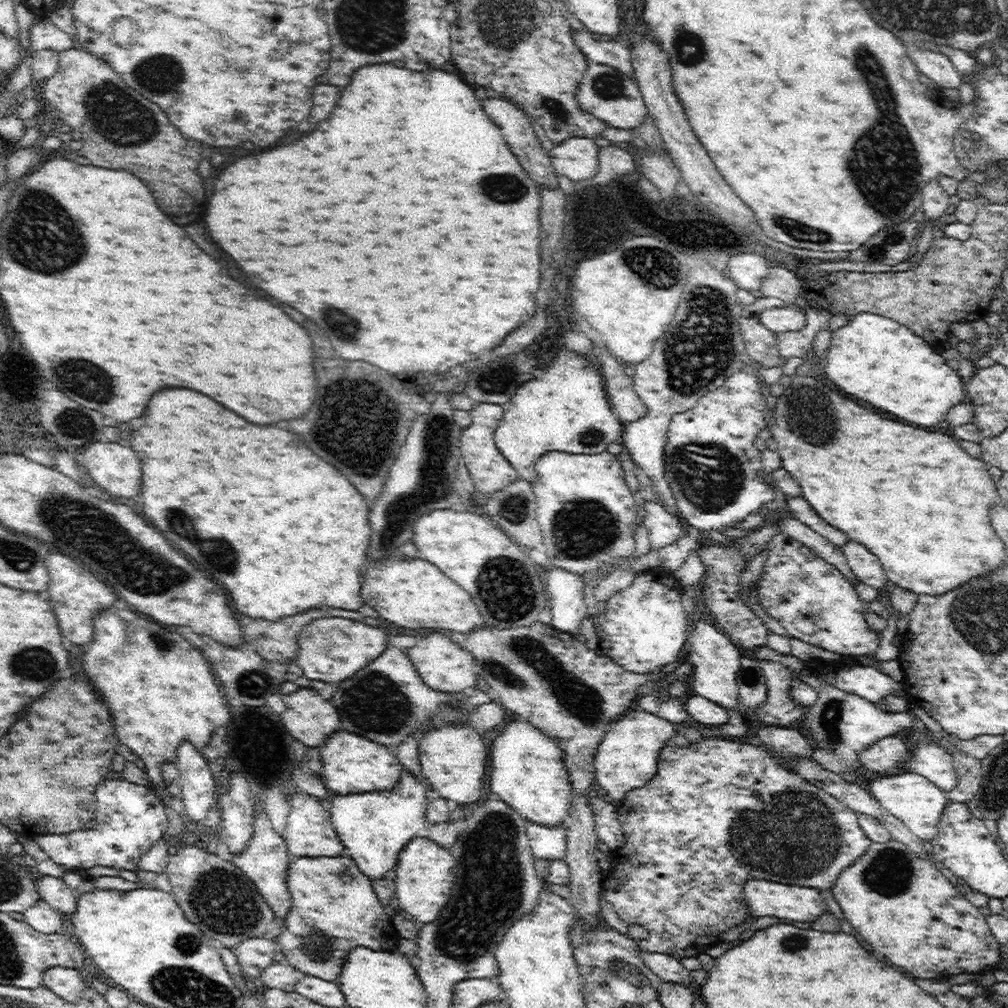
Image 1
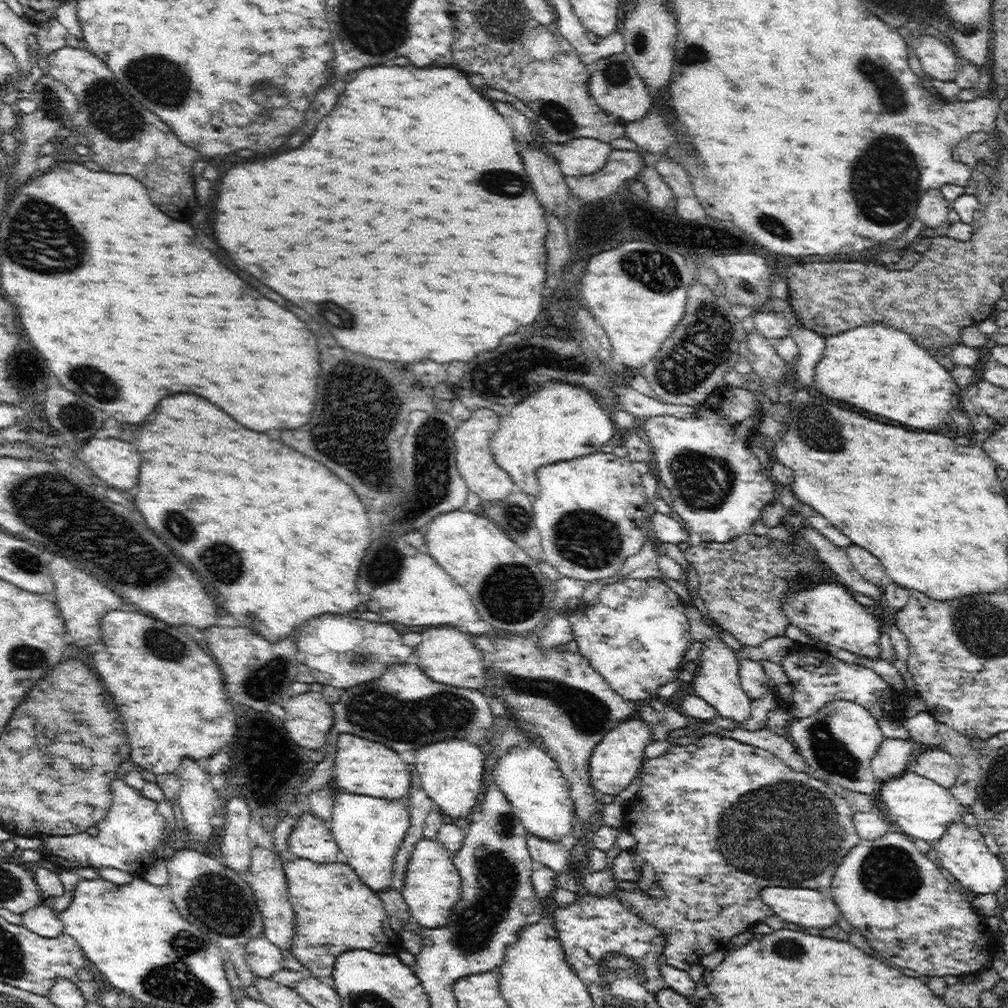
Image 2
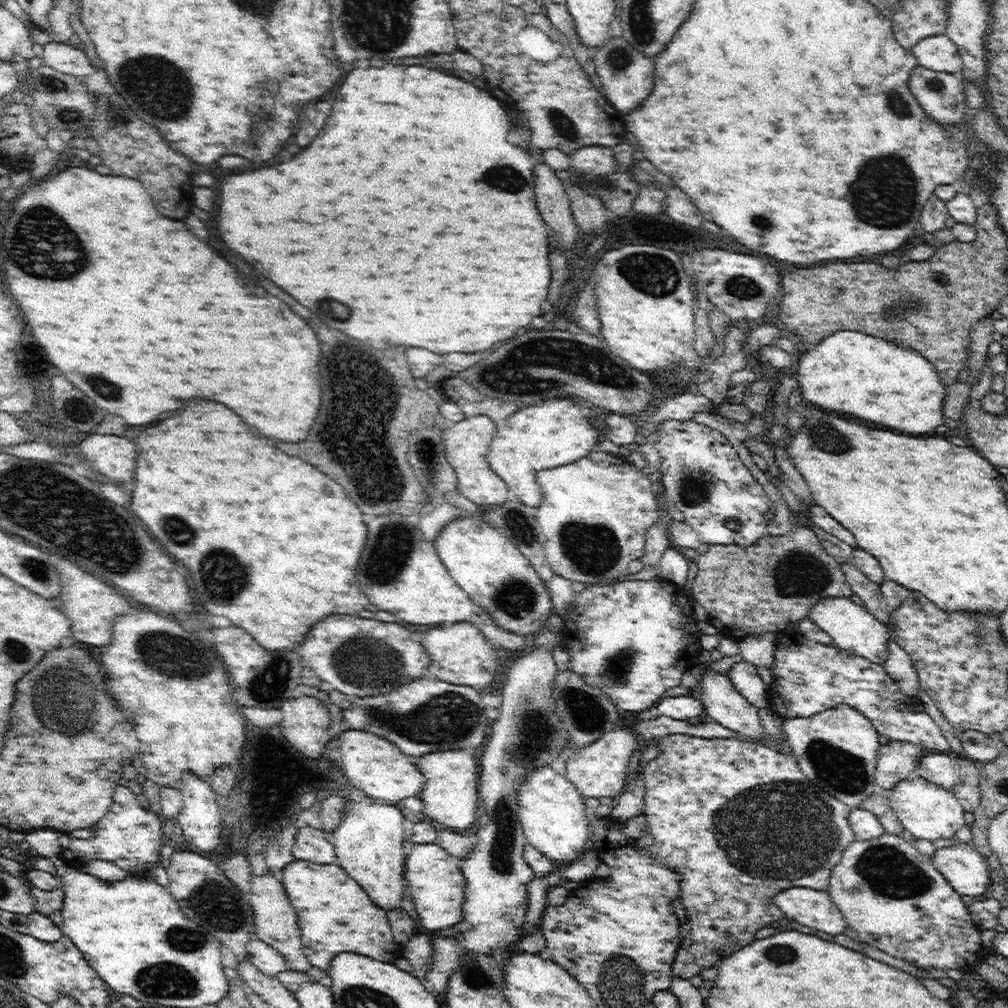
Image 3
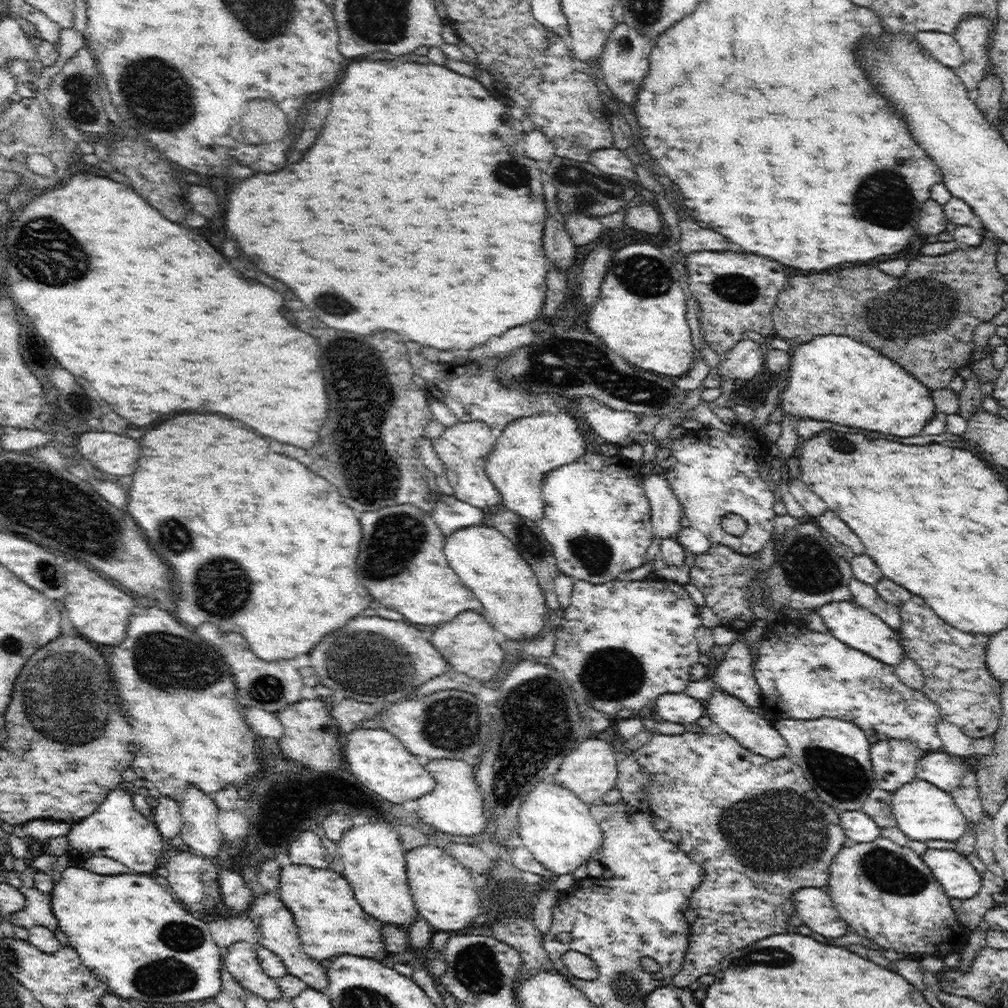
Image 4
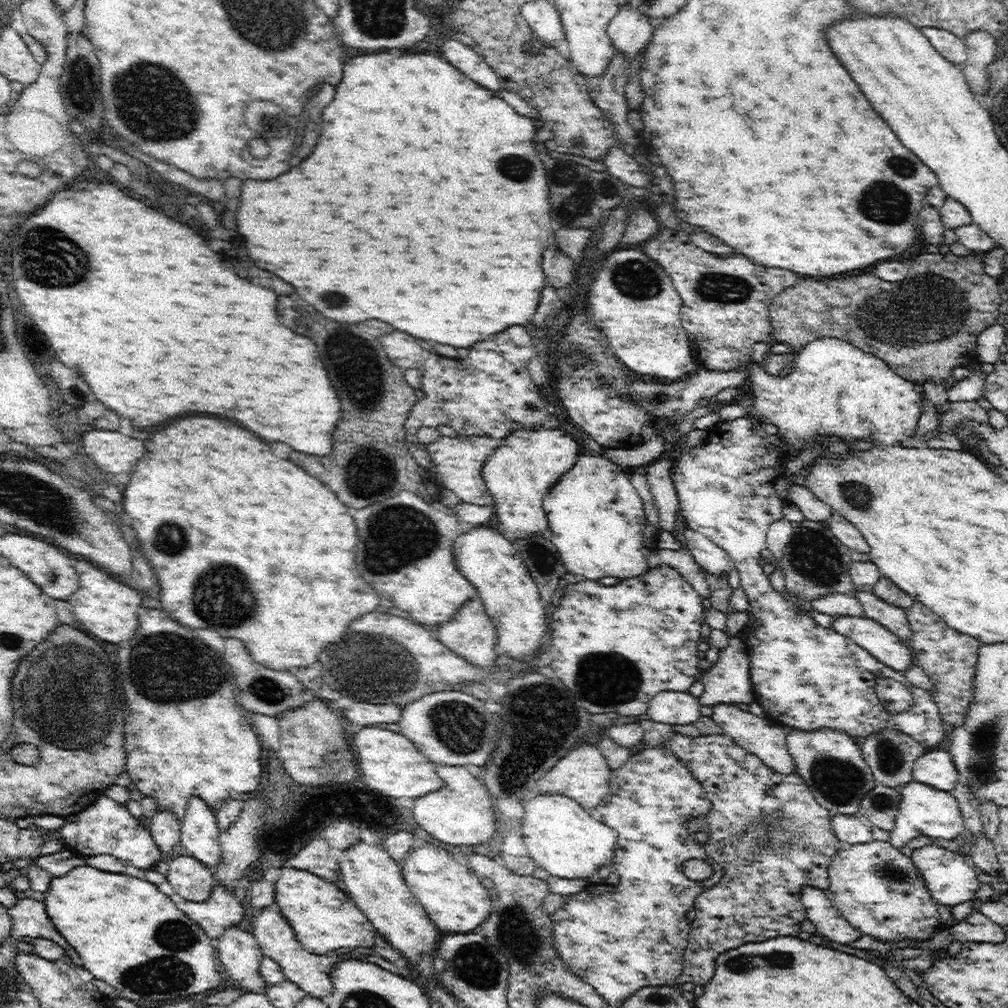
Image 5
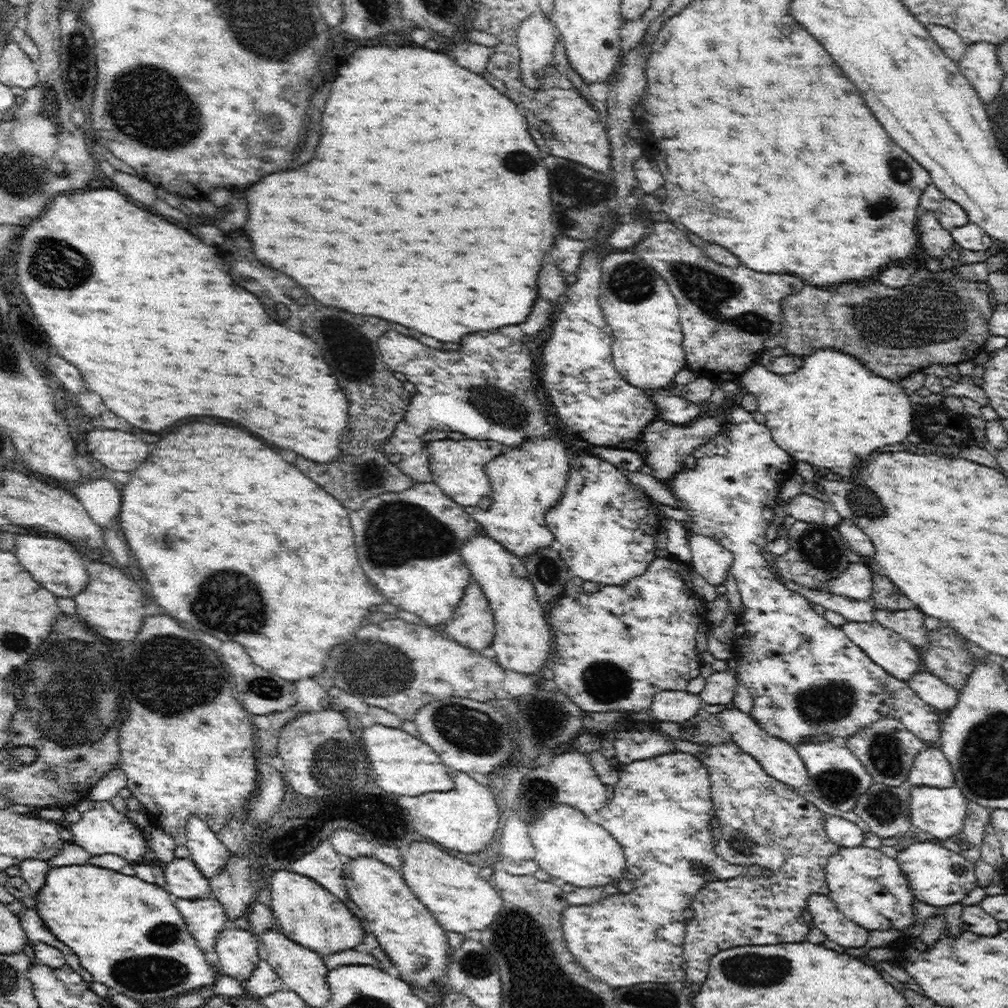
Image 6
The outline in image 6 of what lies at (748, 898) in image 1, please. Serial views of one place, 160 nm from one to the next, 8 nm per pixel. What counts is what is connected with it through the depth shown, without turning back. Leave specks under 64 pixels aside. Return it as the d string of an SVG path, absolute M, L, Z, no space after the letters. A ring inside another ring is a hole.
M828 894L810 895L807 910L812 914L816 928L822 930L832 942L838 942L846 948L860 948L866 944L869 930L849 918L844 918Z

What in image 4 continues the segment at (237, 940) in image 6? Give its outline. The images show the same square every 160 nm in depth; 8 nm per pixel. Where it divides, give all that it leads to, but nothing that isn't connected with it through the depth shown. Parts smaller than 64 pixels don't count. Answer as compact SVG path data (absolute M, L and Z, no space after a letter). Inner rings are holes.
M255 941L234 942L228 946L224 965L236 981L248 992L261 996L264 1000L282 998L275 978L268 976L261 967L255 951Z

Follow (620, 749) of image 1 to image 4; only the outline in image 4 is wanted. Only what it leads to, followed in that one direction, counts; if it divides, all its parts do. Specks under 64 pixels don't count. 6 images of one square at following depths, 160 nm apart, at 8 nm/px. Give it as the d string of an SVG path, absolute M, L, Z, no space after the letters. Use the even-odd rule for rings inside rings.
M592 738L583 740L570 754L567 754L559 764L556 774L551 777L554 783L570 789L581 801L590 805L601 801L608 790L616 787L618 778L616 742L606 742L603 739Z

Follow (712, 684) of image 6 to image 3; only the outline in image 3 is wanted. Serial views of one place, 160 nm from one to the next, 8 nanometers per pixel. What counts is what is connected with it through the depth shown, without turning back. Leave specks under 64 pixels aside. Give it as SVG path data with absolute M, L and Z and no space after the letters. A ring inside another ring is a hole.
M747 661L738 662L730 668L728 676L732 685L750 704L760 708L771 707L768 700L768 687L763 684L756 665Z

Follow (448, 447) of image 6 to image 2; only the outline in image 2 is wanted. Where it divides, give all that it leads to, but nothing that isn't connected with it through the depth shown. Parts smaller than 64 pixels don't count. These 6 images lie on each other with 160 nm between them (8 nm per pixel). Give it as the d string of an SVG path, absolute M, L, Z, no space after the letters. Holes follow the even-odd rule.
M487 406L478 407L471 411L467 421L459 423L454 432L458 472L469 490L477 493L482 501L502 500L514 489L512 477L498 467L491 451L491 438L498 430L499 417Z

